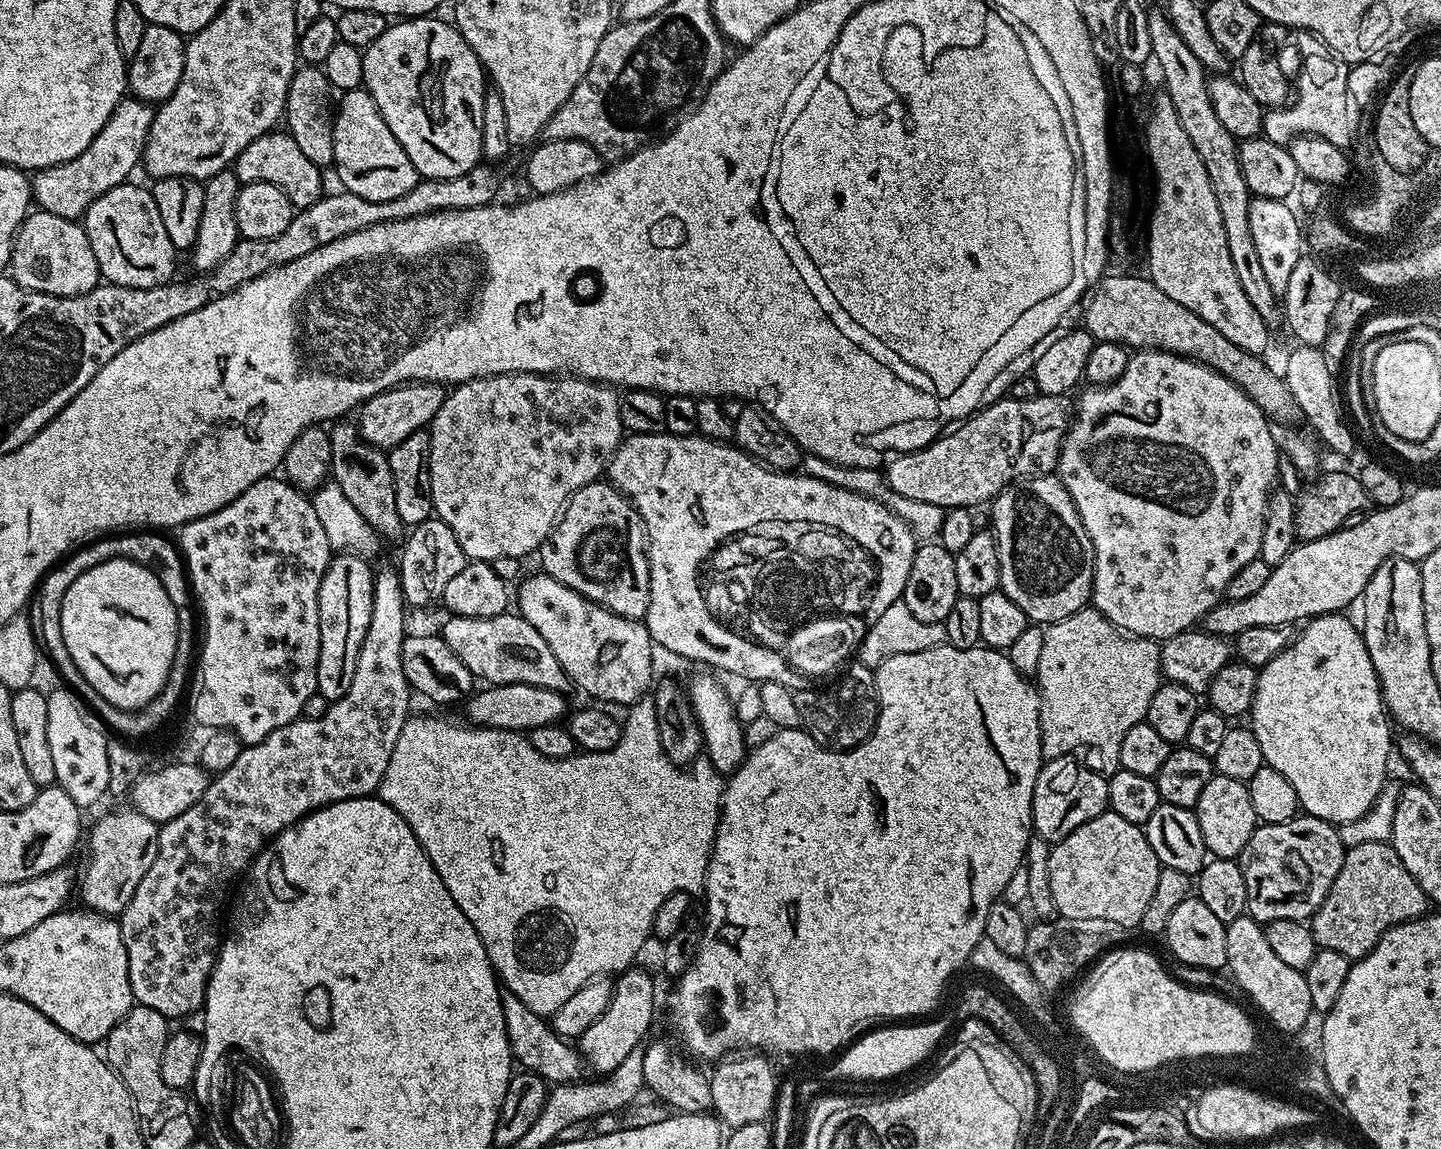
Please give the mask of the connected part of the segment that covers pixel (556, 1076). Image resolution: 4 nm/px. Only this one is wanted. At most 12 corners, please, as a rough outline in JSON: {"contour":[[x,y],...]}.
{"contour":[[513,992],[500,996],[513,1059],[550,1084],[584,1060]]}

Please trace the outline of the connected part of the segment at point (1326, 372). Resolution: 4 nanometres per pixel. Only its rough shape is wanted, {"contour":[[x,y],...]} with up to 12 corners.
{"contour":[[1300,344],[1282,377],[1307,427],[1340,456],[1356,448],[1321,349]]}

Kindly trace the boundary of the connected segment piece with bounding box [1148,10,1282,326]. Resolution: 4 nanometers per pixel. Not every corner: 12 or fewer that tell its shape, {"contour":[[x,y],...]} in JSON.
{"contour":[[1162,10],[1148,13],[1182,130],[1206,166],[1238,282],[1270,326],[1282,304],[1250,235],[1235,136],[1208,93],[1209,73]]}

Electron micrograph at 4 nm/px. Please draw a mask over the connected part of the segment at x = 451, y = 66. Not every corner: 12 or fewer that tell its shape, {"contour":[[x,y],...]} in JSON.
{"contour":[[389,23],[363,87],[430,180],[481,163],[486,73],[451,23]]}

